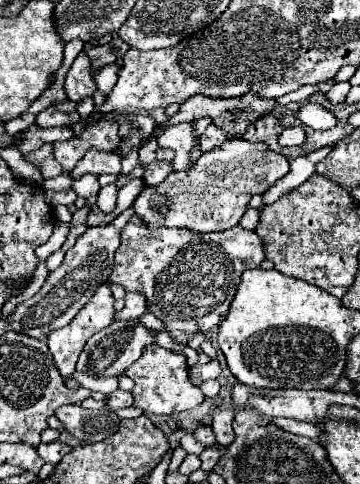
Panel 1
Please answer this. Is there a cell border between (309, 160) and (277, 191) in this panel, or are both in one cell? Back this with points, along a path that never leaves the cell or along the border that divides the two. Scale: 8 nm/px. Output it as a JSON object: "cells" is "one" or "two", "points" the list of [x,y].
{"cells":"one","points":[[295,179]]}

